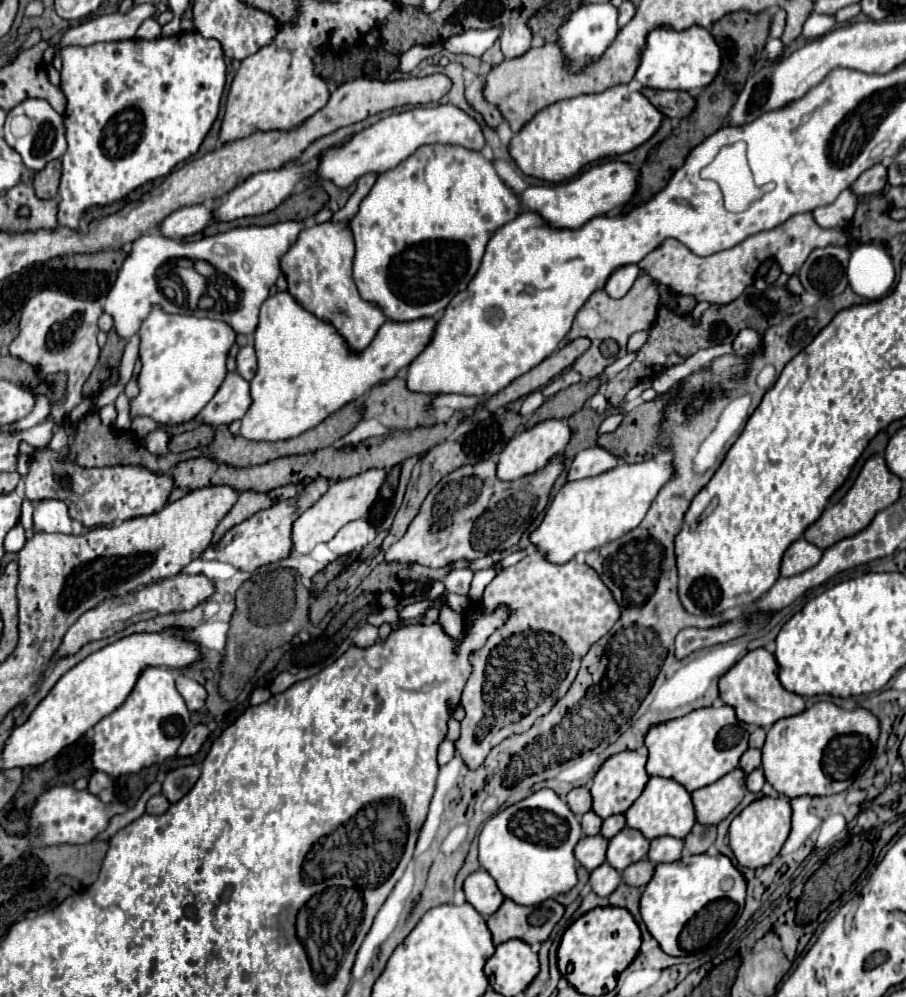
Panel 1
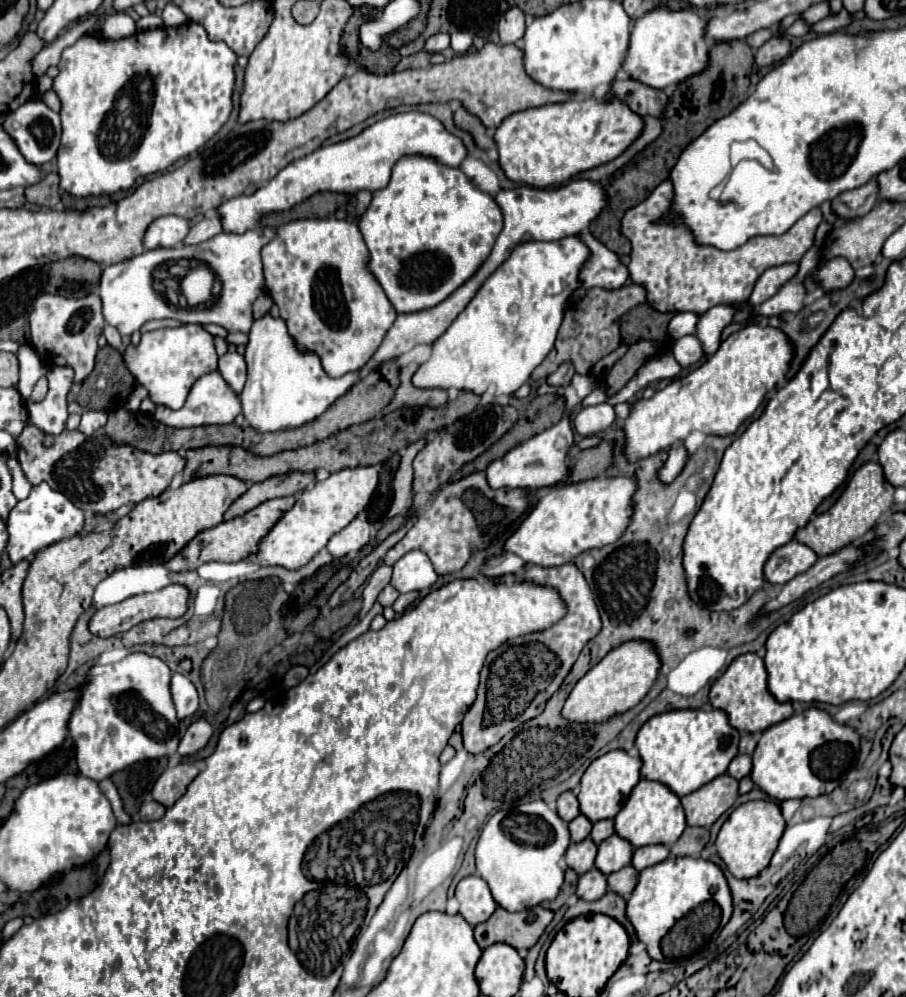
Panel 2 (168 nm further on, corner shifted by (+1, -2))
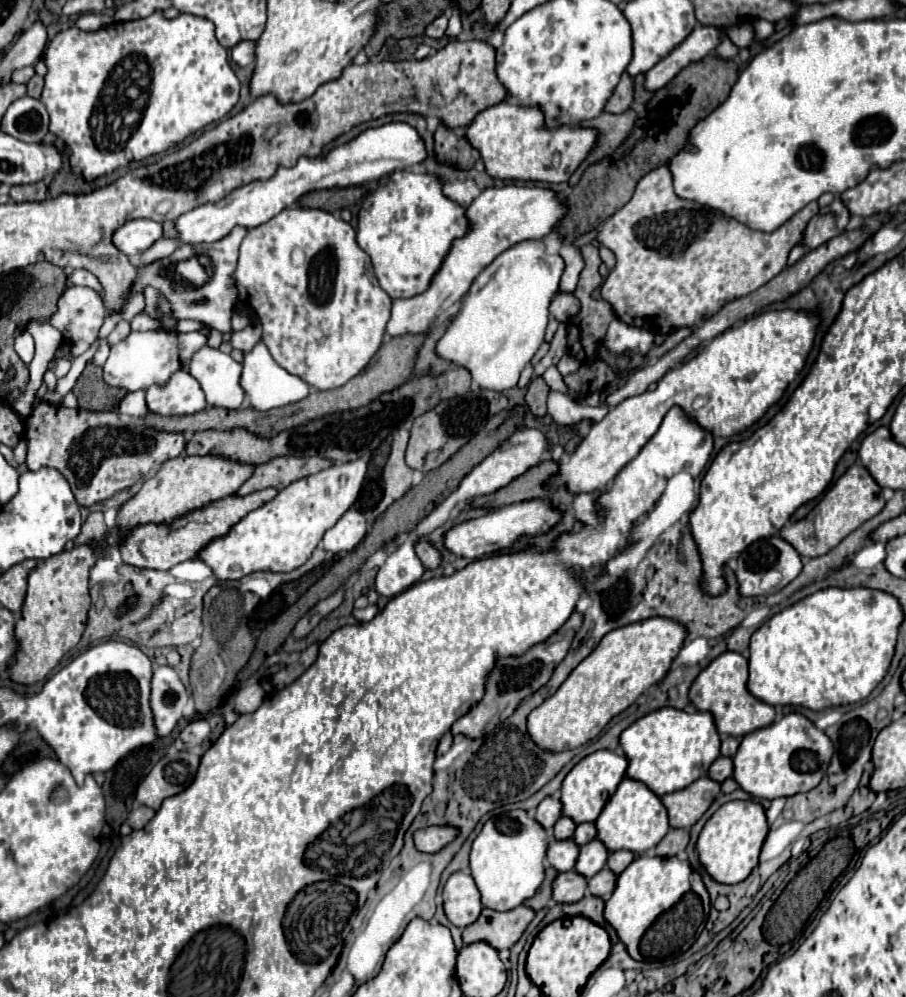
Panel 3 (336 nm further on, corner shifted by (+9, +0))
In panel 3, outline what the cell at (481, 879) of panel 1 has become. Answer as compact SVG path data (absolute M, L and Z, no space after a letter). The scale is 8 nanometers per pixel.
M454 873L444 885L444 913L458 929L468 927L482 911L478 887L468 873Z

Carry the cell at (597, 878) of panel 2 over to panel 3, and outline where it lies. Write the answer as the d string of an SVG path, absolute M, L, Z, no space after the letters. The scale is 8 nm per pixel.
M576 871L558 873L558 877L552 881L552 899L556 903L576 903L584 897L586 883L588 881Z

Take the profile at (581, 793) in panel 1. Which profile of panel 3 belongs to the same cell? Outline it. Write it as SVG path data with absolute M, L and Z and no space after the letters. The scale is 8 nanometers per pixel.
M546 797L546 799L536 807L536 815L534 815L534 819L536 819L546 831L550 831L560 817L562 817L562 803L560 803L560 799L554 799L554 797Z

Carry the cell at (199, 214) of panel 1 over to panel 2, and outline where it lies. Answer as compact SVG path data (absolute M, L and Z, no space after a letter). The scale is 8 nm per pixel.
M166 215L152 221L152 225L146 231L144 245L146 249L158 249L158 247L176 247L190 231L190 221L178 215Z

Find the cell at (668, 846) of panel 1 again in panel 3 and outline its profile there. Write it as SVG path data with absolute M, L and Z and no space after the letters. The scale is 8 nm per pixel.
M612 851L612 853L608 855L606 867L608 867L610 871L614 871L616 875L620 875L632 861L634 861L634 853L630 853L630 851Z

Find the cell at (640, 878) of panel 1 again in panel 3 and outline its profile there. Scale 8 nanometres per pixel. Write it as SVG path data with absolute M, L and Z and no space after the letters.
M604 867L594 877L588 879L588 891L606 901L606 899L610 899L612 891L614 891L614 883L616 883L616 875L608 867Z

